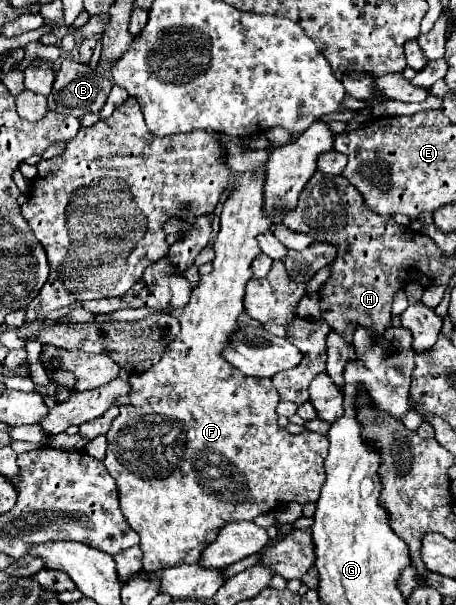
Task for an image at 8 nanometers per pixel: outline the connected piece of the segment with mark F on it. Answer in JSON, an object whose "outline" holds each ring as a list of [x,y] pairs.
{"outline":[[[264,168],[260,170],[260,174],[256,178],[250,178],[250,174],[238,174],[236,182],[238,182],[236,190],[232,192],[232,196],[226,200],[226,204],[222,208],[220,232],[218,232],[218,236],[214,240],[214,252],[216,252],[216,258],[212,262],[214,270],[210,274],[202,276],[198,288],[192,290],[190,300],[188,300],[188,304],[184,308],[176,308],[176,310],[164,312],[164,314],[174,316],[180,322],[182,330],[176,336],[176,340],[164,350],[162,360],[156,366],[152,366],[150,370],[146,370],[142,374],[130,376],[130,386],[132,386],[130,402],[120,406],[120,414],[116,416],[116,420],[112,422],[112,426],[110,426],[108,434],[106,434],[108,448],[106,448],[104,464],[106,464],[108,472],[116,480],[122,514],[124,514],[126,522],[130,524],[130,528],[140,536],[140,548],[142,548],[142,554],[144,554],[142,566],[144,566],[146,572],[158,572],[162,568],[172,568],[172,566],[180,566],[180,564],[196,564],[200,554],[206,548],[204,540],[216,540],[220,528],[230,524],[230,522],[254,520],[256,516],[260,516],[264,512],[270,512],[274,508],[280,508],[282,504],[288,504],[288,502],[300,502],[300,504],[316,502],[316,498],[320,496],[320,488],[324,484],[324,478],[326,478],[326,474],[324,474],[324,458],[328,454],[328,438],[322,436],[322,434],[316,434],[316,432],[306,432],[306,430],[300,432],[300,434],[288,434],[284,428],[280,428],[278,422],[276,422],[276,418],[278,418],[276,404],[278,404],[280,396],[276,394],[276,388],[272,386],[272,382],[268,378],[246,378],[246,376],[242,376],[236,368],[232,368],[222,358],[222,350],[226,348],[226,344],[232,338],[232,334],[236,334],[236,330],[238,330],[236,320],[238,320],[240,312],[244,312],[244,288],[246,288],[246,282],[252,278],[250,264],[262,252],[258,242],[256,242],[256,236],[266,232],[272,226],[272,220],[268,220],[268,216],[264,214],[264,208],[262,208],[264,206],[264,192],[262,192]]]}

